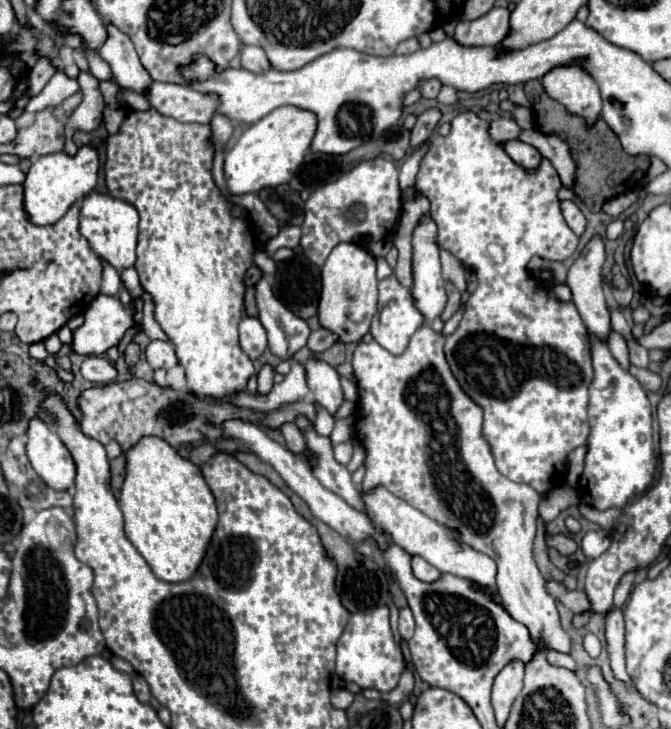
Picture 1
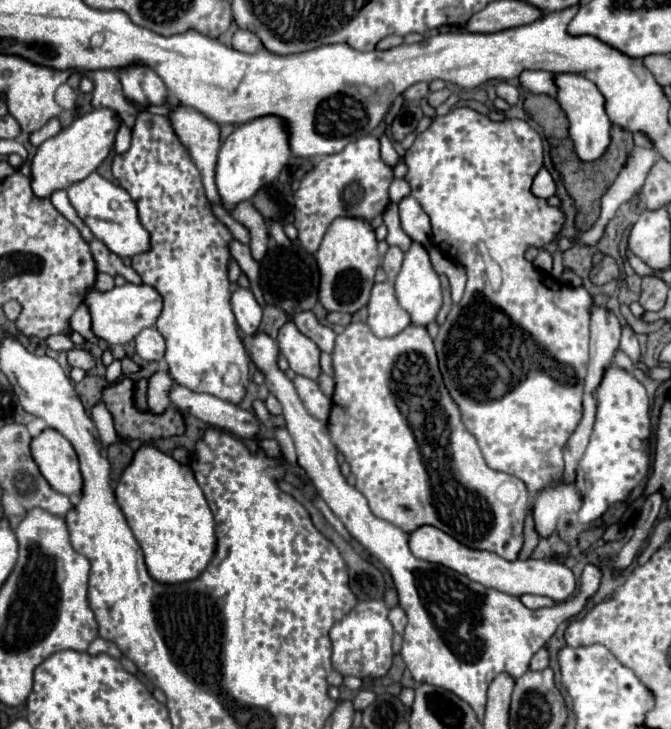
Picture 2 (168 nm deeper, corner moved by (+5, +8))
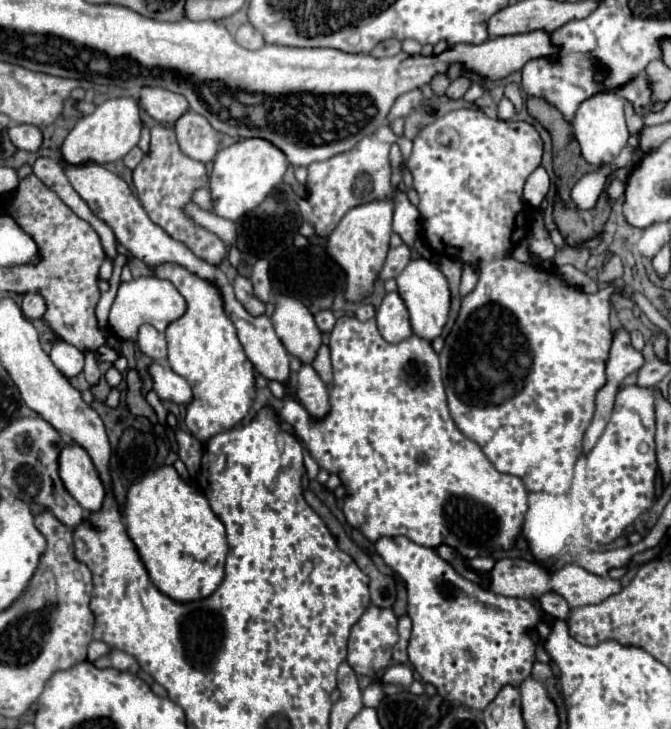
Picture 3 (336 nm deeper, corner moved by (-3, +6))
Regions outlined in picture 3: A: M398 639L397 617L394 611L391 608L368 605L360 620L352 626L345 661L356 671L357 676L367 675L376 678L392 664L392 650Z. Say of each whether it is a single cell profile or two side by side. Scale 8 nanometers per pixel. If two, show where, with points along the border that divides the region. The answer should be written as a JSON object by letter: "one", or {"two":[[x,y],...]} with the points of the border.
{"A":"one"}

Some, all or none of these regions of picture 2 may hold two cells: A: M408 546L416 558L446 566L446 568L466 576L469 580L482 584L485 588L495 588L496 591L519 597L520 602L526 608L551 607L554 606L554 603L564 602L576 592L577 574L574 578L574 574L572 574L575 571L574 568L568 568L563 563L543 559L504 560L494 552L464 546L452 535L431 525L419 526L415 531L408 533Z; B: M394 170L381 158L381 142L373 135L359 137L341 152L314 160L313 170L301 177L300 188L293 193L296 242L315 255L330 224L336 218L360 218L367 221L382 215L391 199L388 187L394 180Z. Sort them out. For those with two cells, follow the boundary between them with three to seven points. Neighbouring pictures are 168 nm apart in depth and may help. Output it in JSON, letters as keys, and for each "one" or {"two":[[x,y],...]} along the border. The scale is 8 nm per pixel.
{"A":{"two":[[518,596],[527,592],[536,593],[546,595],[555,602]]},"B":"one"}

